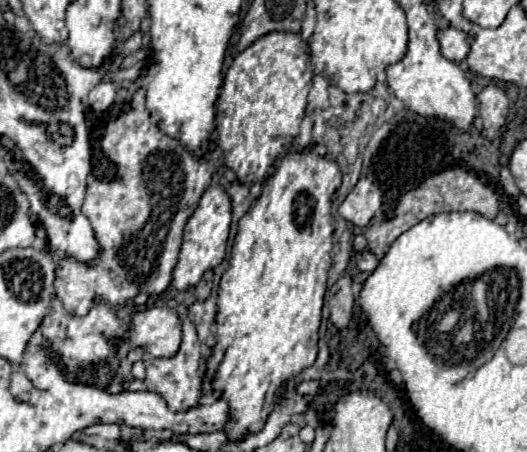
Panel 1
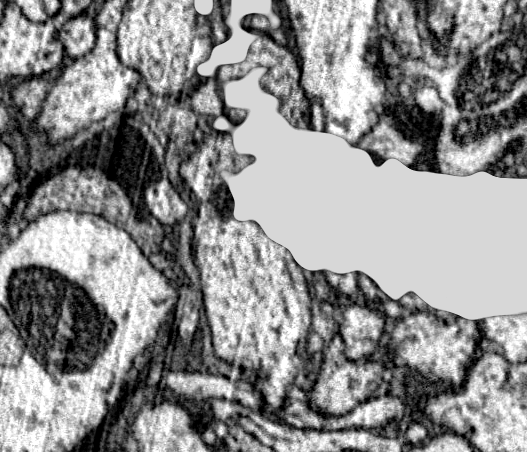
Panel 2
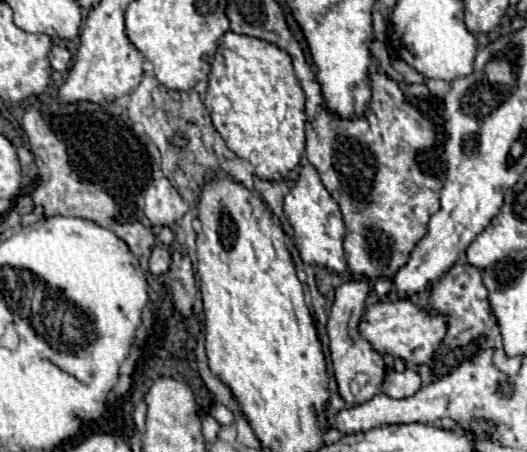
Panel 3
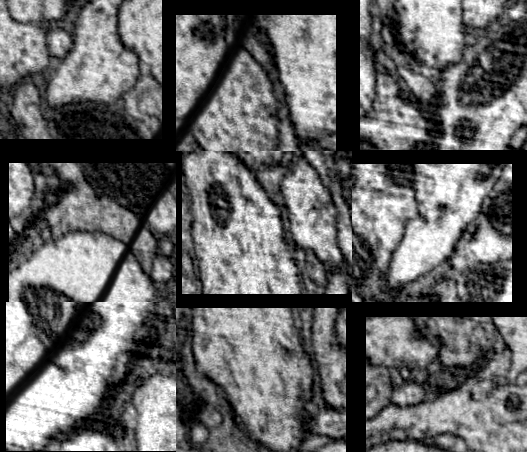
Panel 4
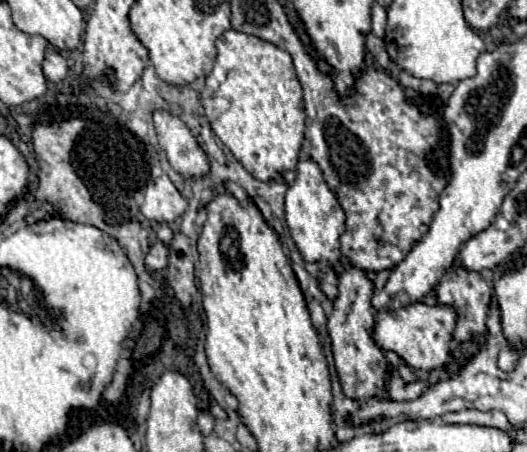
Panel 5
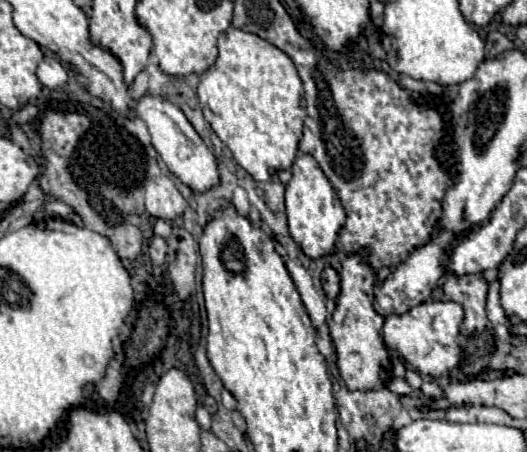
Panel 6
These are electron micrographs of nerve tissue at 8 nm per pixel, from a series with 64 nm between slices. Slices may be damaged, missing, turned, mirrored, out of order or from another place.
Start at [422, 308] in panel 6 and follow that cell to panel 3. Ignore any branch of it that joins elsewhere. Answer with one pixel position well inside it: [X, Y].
[398, 328]

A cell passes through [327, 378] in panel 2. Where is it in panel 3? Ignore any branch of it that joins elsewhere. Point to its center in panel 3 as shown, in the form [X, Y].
[352, 355]

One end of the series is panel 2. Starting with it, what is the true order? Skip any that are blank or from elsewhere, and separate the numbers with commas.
2, 1, 4, 3, 5, 6

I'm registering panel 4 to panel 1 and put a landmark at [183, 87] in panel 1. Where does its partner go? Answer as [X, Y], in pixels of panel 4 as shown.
[315, 93]

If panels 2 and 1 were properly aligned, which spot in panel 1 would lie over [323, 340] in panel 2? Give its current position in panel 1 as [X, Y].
[203, 340]

